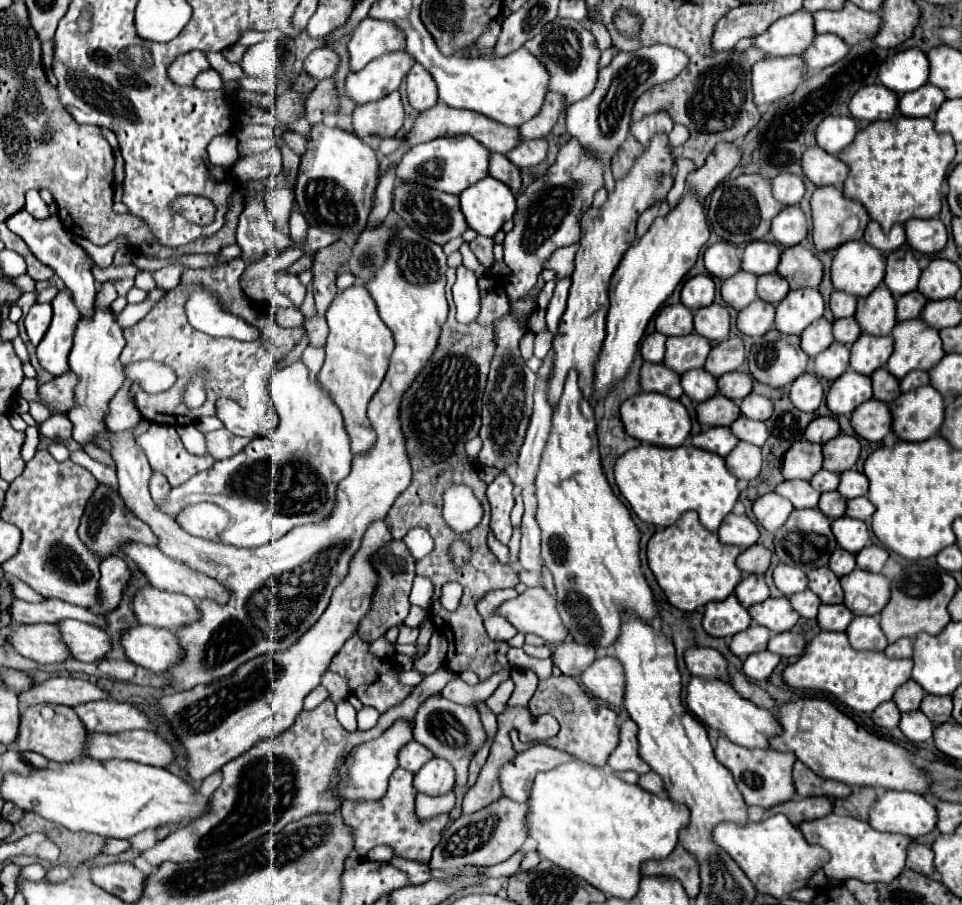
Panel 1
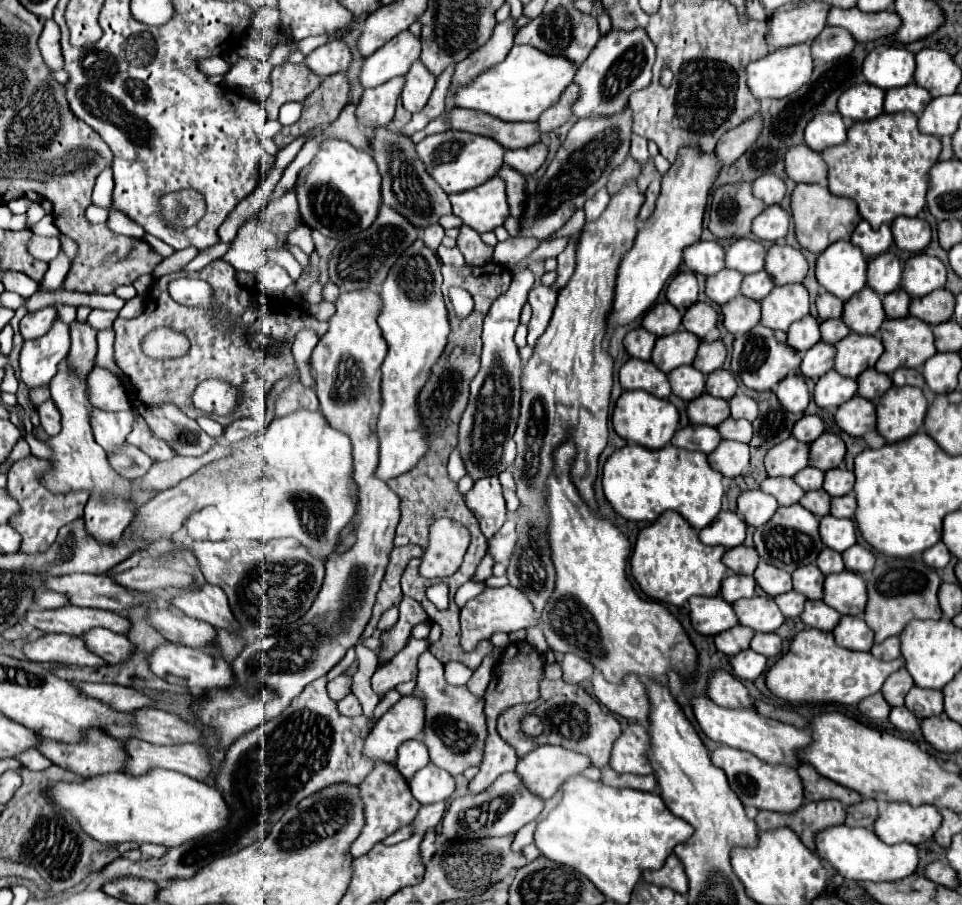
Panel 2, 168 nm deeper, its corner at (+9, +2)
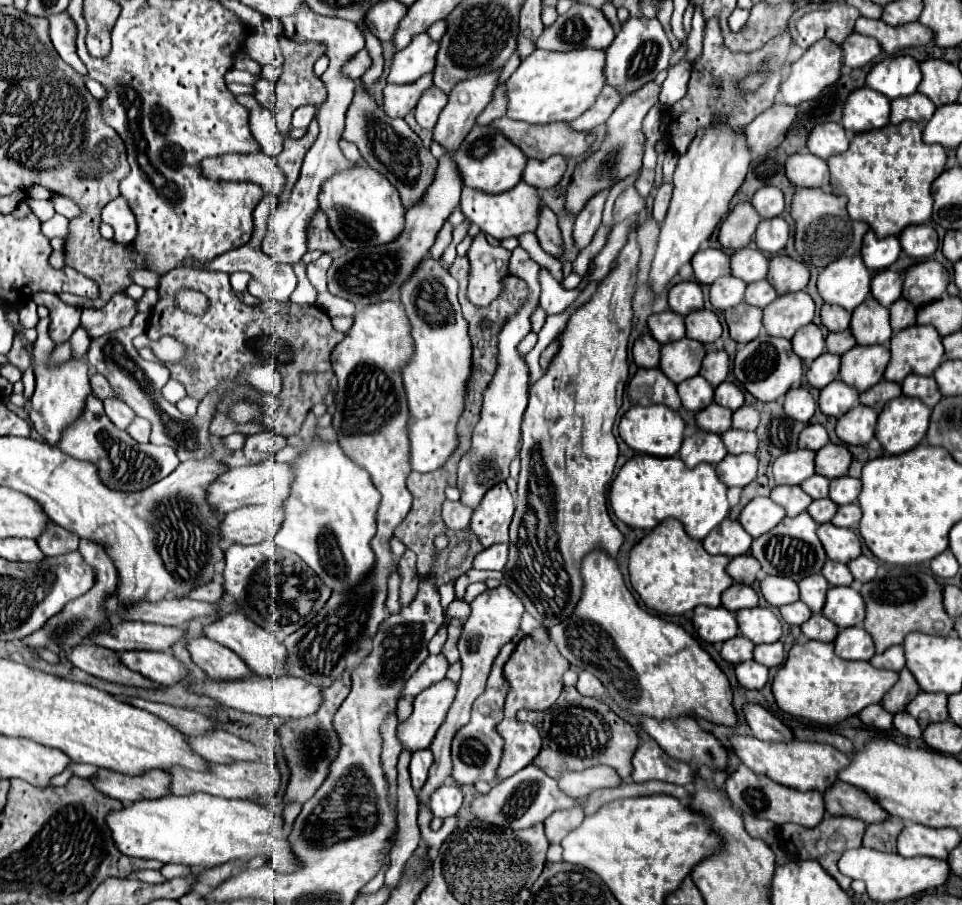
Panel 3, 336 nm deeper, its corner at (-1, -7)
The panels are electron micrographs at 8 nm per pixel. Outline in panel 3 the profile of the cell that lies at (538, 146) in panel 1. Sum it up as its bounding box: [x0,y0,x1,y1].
[522,155,566,189]

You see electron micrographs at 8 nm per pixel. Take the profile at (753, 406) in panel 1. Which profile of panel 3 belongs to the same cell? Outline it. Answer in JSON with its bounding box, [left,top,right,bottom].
[732,405,760,431]

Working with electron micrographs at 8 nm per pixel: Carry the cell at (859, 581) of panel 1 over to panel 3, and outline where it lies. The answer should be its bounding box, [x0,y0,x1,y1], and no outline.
[822,587,866,629]

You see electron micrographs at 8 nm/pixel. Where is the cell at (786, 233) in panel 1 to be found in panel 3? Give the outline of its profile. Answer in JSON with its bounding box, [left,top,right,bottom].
[756,217,790,253]

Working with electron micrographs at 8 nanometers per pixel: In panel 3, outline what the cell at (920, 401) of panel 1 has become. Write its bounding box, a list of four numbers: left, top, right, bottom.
[876,395,932,453]

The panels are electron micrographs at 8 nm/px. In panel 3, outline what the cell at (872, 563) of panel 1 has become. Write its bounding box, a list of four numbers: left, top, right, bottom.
[848,555,878,583]

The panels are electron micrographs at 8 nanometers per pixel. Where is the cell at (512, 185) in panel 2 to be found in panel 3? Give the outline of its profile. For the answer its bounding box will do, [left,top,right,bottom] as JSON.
[536,205,562,257]

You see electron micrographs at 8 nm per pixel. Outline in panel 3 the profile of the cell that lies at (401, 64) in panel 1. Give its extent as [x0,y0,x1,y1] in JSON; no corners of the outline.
[386,33,438,85]

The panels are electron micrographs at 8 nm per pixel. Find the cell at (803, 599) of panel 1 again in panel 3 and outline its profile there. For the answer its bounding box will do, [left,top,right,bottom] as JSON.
[780,601,812,625]

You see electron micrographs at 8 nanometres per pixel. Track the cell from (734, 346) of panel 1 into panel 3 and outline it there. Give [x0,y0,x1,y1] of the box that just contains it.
[700,351,730,387]

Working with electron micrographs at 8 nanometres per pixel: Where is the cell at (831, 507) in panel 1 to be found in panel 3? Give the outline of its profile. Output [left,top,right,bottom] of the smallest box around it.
[808,499,838,523]

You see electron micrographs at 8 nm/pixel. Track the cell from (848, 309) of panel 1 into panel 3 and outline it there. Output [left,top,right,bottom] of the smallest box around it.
[820,303,850,331]

